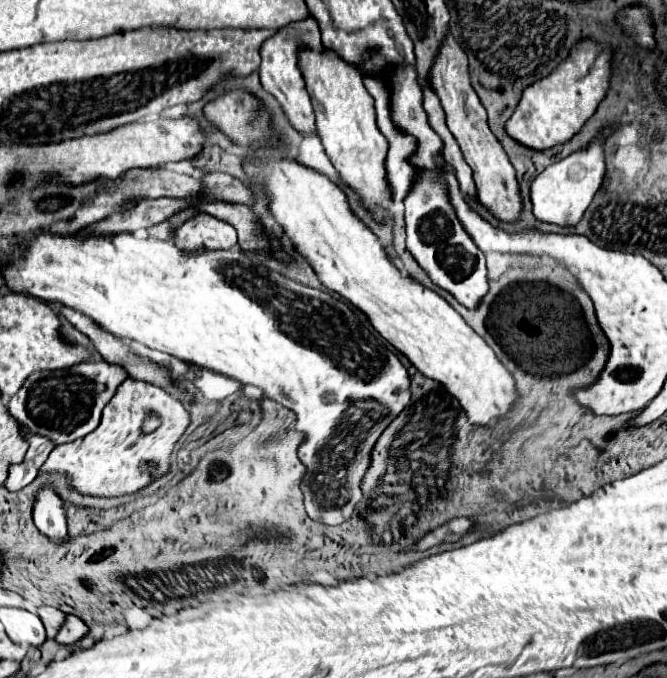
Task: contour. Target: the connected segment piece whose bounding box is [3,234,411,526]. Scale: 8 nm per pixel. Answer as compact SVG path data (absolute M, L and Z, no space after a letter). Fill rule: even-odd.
M41 234L35 240L27 242L21 246L21 250L15 252L15 264L7 270L3 270L3 276L7 280L7 286L13 292L23 292L23 294L31 294L35 298L43 298L43 300L51 300L51 302L59 302L63 306L75 308L83 314L87 314L89 318L93 318L97 324L101 324L107 332L115 334L115 336L123 336L129 340L135 340L151 350L159 350L165 352L177 360L183 360L187 364L199 366L199 368L207 368L215 374L223 374L227 378L237 380L243 386L257 386L265 392L267 398L279 402L281 406L293 410L297 414L297 432L303 434L303 444L299 446L297 454L299 460L305 464L307 474L301 480L301 490L305 496L305 512L311 520L327 524L327 526L337 526L347 522L353 516L355 506L359 504L359 500L363 498L363 490L361 490L361 482L363 476L369 470L371 464L371 452L373 446L377 444L377 438L383 434L383 430L409 406L411 402L411 394L409 394L409 376L405 366L399 362L399 358L387 348L387 344L381 344L379 340L375 340L371 330L363 330L363 324L359 320L359 316L353 312L353 308L341 300L341 298L331 298L327 292L317 290L317 288L309 288L303 284L297 284L285 276L281 276L279 272L271 272L269 268L265 268L263 264L259 264L257 258L243 254L239 248L233 248L229 252L199 252L199 254L185 254L183 250L179 250L177 246L173 246L173 242L161 242L161 240L149 240L149 238L135 238L133 234L117 234L113 238L83 238L79 240L77 234L75 236L67 236L67 238L59 238L59 236L51 236L51 234ZM367 402L375 402L371 408L367 406Z

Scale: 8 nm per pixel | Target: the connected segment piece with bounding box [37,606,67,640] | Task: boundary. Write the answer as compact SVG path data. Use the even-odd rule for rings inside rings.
M41 606L37 610L37 616L41 618L41 622L45 624L45 630L47 630L47 638L55 638L55 634L61 630L63 622L65 622L65 612L61 612L59 608L53 608L53 606Z

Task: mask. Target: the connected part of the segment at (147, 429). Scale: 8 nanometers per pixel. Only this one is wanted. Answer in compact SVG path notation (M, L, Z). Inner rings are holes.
M147 412L147 418L145 418L143 426L141 426L141 432L143 432L143 434L151 434L151 432L155 432L159 426L161 426L159 416L157 416L155 412Z

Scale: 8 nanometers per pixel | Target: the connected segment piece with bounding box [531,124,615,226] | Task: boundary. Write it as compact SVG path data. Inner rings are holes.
M605 124L595 140L589 142L583 150L573 152L571 156L551 164L545 168L531 186L531 202L533 202L533 216L539 222L557 224L557 226L577 226L583 218L587 206L595 198L601 188L603 174L605 174L605 140L615 132L613 124Z

